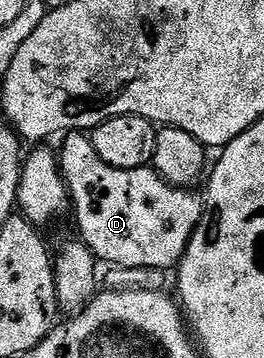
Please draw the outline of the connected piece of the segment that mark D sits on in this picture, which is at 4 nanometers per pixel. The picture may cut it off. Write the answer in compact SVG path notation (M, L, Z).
M75 131L65 138L60 151L60 168L66 188L70 191L72 217L78 220L81 240L85 241L90 252L99 262L119 265L122 269L170 269L173 270L182 260L184 251L202 218L203 198L194 191L170 191L158 193L158 189L137 172L129 169L113 169L96 155L89 136Z

